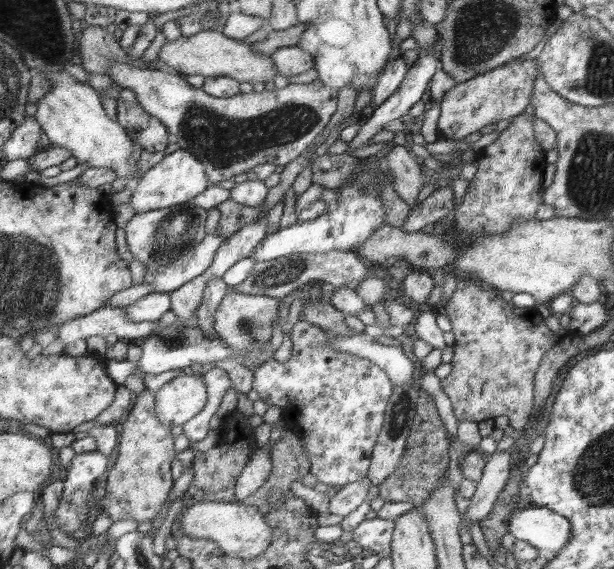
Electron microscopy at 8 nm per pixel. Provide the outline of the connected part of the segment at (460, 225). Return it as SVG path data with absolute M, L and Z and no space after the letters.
M521 114L514 117L513 122L506 130L501 132L499 138L485 146L477 156L477 172L467 185L467 193L463 195L463 201L455 207L451 218L454 218L456 228L463 233L479 235L479 233L487 233L495 235L508 230L509 226L517 220L533 220L537 213L537 209L543 198L542 181L543 170L546 167L546 156L542 147L537 143L534 136L534 120L535 116L529 114Z

